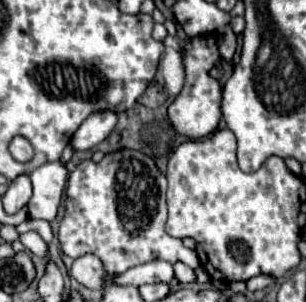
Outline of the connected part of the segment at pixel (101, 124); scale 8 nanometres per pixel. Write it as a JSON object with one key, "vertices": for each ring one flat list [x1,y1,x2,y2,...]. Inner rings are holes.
{"vertices":[[110,110,94,112,78,128,78,134,74,134,74,138,70,140,70,144,76,150,90,150,90,148,98,146,102,140,106,140,110,136,110,132,116,126,116,120,118,120,118,116,114,112,110,112]]}

